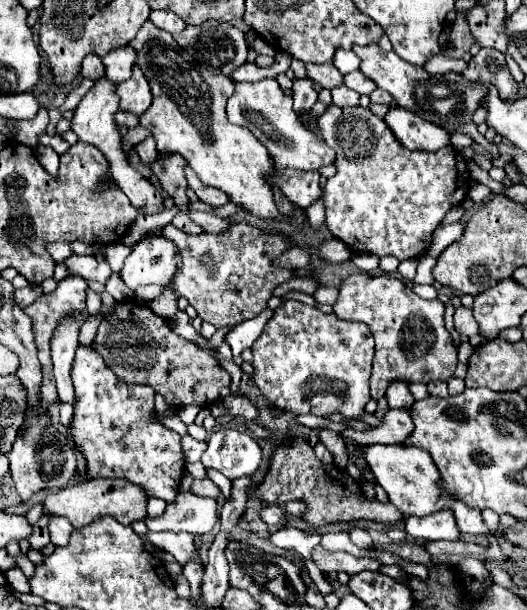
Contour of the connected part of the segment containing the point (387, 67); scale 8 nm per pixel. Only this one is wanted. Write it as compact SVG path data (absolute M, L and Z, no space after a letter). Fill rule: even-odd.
M354 44L352 46L352 52L362 60L360 64L360 72L374 80L378 88L390 92L396 100L398 106L402 108L408 108L412 110L414 114L418 114L420 118L424 120L430 120L442 128L446 128L450 134L454 132L466 132L470 136L478 136L478 130L476 130L476 124L470 120L470 116L474 114L474 110L480 106L480 100L484 98L486 94L486 86L464 86L462 90L458 90L458 86L454 86L452 82L448 82L442 74L428 74L424 70L424 66L414 66L414 64L408 64L406 60L400 60L400 56L396 56L396 52L384 52L378 44L368 44L368 46L358 46ZM436 86L452 86L452 92L450 92L450 98L448 100L442 100L442 98L434 98L432 96L432 90Z

